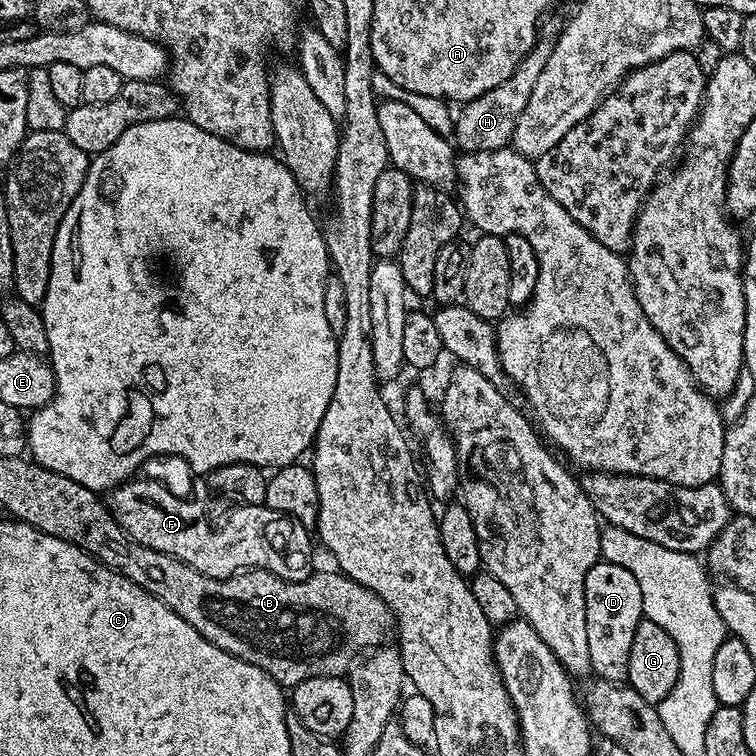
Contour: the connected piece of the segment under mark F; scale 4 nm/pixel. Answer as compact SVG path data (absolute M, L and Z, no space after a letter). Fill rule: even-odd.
M133 478L118 488L111 489L110 507L112 517L122 526L122 530L134 542L146 546L150 550L158 550L162 554L170 554L182 562L186 562L194 570L210 578L225 580L237 572L260 568L283 580L304 580L313 571L312 540L309 529L289 516L278 514L265 508L263 504L240 504L228 516L228 521L221 528L211 528L204 517L204 504L200 500L183 500L175 496L168 488L163 488L156 480L140 480Z

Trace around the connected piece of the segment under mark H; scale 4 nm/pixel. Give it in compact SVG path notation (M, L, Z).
M539 39L534 47L527 52L526 58L515 68L514 74L507 79L502 86L496 86L494 90L487 91L486 94L476 99L467 101L460 112L454 118L452 136L459 151L465 152L489 152L491 149L507 147L511 141L514 126L526 108L530 93L534 90L534 85L538 82L538 77L542 74L543 67L550 60L553 53L553 39Z

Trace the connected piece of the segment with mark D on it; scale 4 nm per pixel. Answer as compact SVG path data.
M598 562L586 574L586 639L590 645L592 672L599 679L624 682L628 679L630 646L634 630L645 619L638 581L622 565Z

